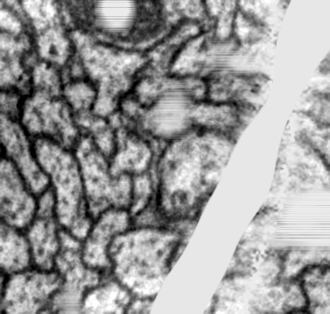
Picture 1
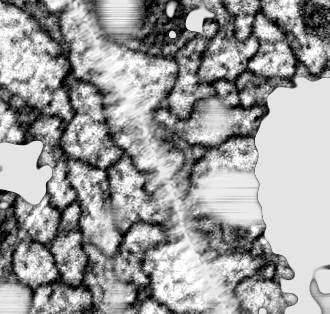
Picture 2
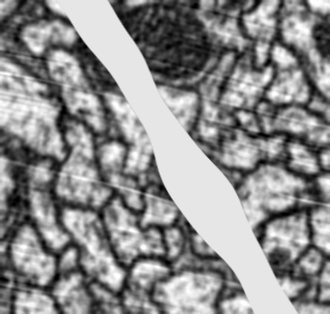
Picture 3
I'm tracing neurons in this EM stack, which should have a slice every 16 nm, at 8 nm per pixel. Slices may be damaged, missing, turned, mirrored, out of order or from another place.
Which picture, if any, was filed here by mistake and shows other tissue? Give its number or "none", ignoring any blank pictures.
none

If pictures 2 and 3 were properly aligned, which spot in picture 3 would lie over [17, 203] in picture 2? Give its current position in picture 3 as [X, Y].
[11, 250]

